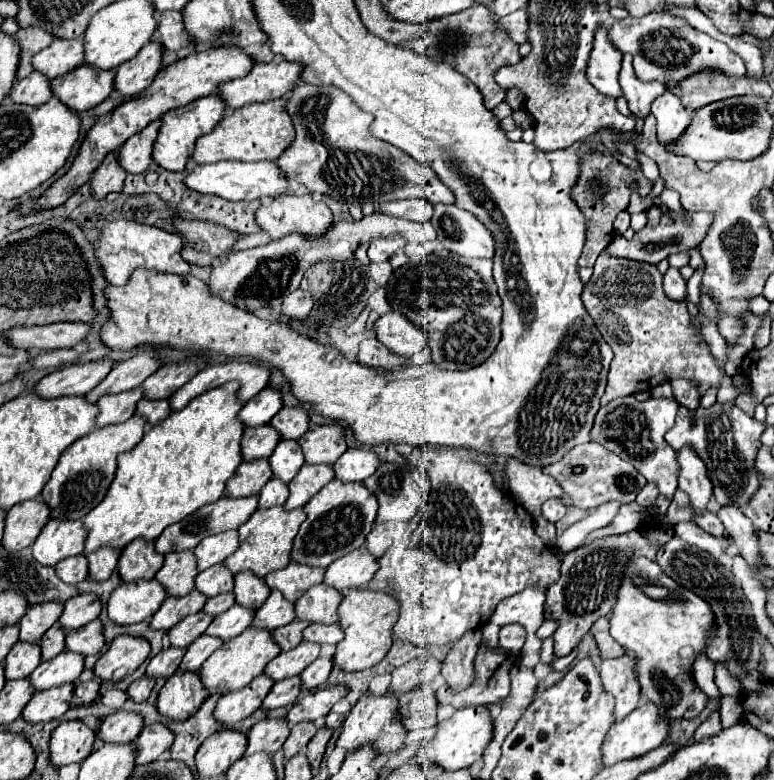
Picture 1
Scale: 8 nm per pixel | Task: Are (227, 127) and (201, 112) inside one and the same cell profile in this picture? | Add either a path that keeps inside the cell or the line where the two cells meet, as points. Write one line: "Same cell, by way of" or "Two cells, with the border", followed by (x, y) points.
Two cells, with the border (190, 164), (190, 156), (194, 152), (195, 143), (198, 141), (198, 138), (210, 133), (218, 125), (218, 122), (222, 120), (226, 110)

